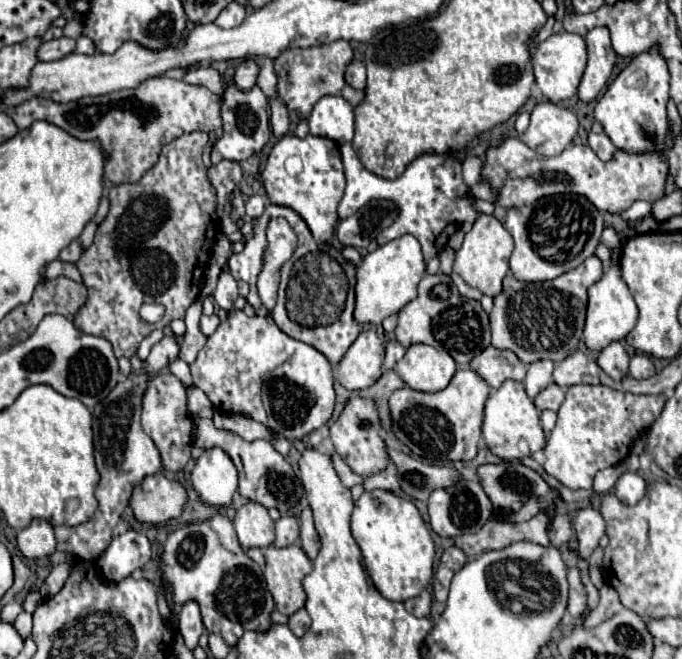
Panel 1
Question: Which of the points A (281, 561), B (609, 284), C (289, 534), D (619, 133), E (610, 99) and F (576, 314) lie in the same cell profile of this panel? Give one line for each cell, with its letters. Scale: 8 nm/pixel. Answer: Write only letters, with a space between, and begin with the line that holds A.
A
B
C
D E
F

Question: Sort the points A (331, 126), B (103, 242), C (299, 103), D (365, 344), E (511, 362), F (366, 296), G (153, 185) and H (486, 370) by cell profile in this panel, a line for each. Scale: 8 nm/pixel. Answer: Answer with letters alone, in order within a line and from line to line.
A
B G
C
D
E H
F

